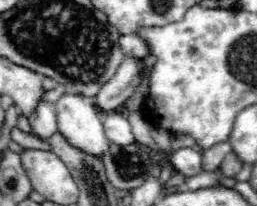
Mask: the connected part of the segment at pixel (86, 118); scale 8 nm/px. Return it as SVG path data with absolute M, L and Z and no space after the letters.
M62 94L56 102L58 132L68 138L74 148L82 152L102 156L108 148L108 140L102 128L102 112L92 98L82 94Z

